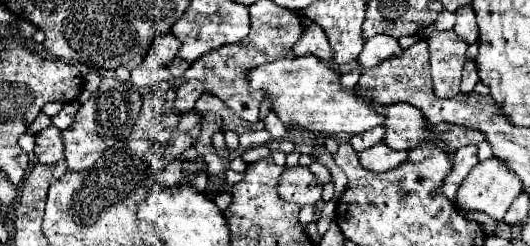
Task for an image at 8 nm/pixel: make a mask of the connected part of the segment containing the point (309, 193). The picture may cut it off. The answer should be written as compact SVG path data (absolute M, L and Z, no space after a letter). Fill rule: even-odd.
M285 167L279 177L279 197L287 203L317 205L321 201L321 181L309 171L309 167Z

